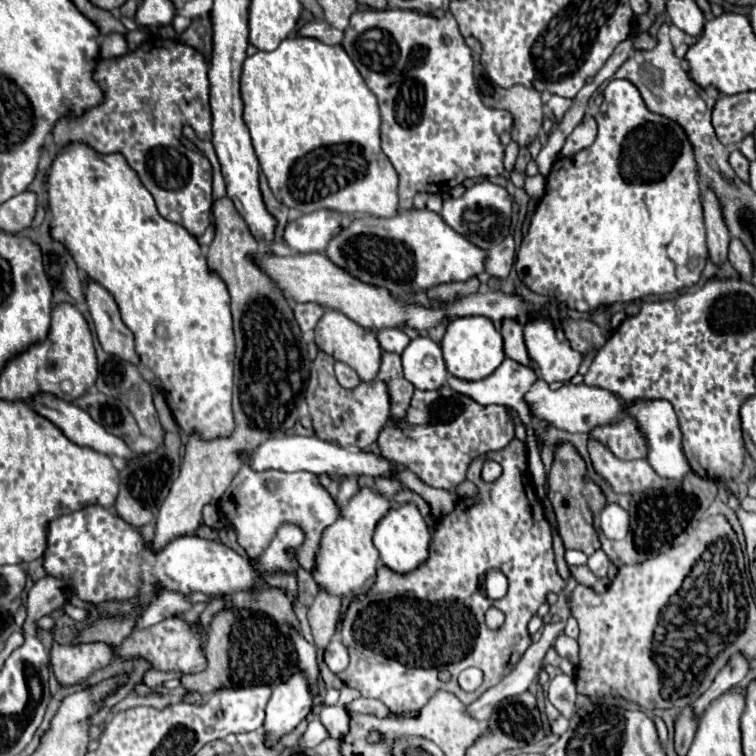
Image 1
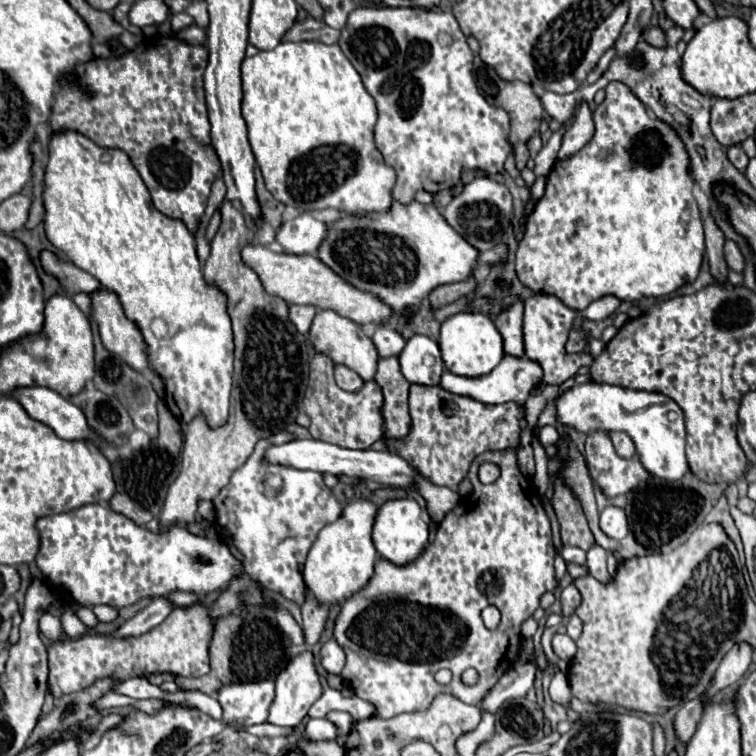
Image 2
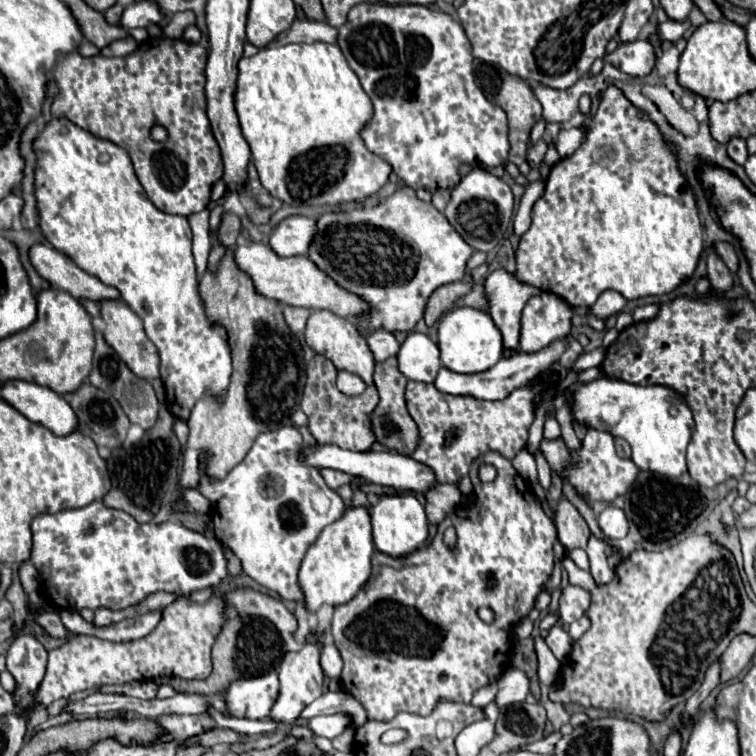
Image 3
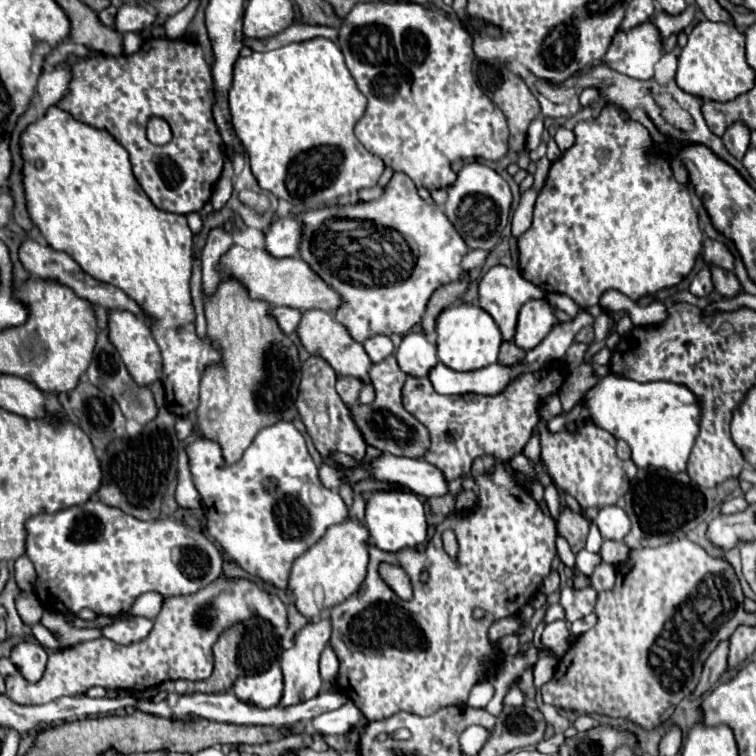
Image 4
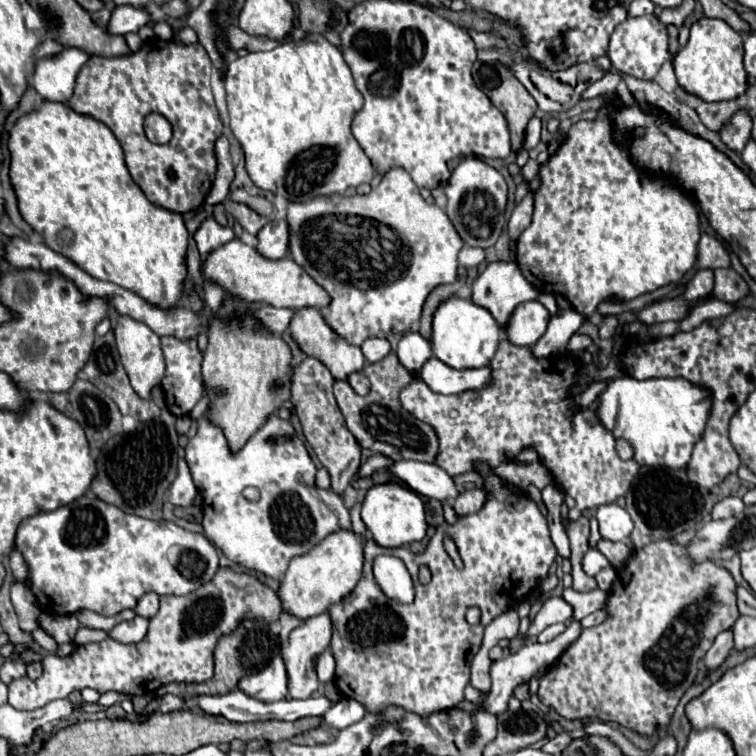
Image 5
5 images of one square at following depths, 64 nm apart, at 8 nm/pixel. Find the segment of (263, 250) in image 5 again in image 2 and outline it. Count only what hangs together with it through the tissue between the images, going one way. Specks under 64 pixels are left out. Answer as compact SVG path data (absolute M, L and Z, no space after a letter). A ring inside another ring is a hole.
M304 212L298 218L284 222L276 234L276 240L288 254L316 254L316 248L320 248L324 236L328 236L328 224Z

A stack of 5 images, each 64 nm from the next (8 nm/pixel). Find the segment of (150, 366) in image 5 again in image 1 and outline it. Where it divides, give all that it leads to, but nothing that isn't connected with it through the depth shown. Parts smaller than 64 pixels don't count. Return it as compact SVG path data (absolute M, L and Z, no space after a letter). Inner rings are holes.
M84 276L84 280L88 280L88 284L84 284L84 298L88 302L88 310L94 320L96 336L102 348L108 354L114 354L114 356L120 356L122 360L138 364L140 358L134 350L134 336L124 326L112 294L90 276Z

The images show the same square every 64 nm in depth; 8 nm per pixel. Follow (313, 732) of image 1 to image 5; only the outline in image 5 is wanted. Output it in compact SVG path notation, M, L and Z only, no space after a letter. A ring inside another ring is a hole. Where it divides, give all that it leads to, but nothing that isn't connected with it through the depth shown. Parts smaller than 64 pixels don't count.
M340 698L340 702L336 702L320 720L322 726L328 730L340 730L340 728L348 728L356 722L360 722L364 718L366 710L360 702L352 700L352 698Z

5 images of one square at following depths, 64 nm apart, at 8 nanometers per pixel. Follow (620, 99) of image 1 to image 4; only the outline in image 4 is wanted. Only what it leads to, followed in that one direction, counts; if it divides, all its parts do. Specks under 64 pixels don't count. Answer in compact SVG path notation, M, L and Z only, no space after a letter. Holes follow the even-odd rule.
M606 104L598 118L574 128L576 144L552 162L534 206L532 226L518 238L520 274L542 288L570 296L578 306L596 306L606 290L618 290L632 300L680 284L702 248L702 230L688 188L680 184L664 154L656 150L646 126L632 120L620 106Z

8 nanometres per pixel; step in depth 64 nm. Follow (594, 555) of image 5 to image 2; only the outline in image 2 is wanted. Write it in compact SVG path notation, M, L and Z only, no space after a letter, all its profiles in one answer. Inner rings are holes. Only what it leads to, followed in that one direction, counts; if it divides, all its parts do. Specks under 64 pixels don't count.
M564 548L562 550L562 558L566 562L574 562L574 564L586 564L586 552L580 548Z

